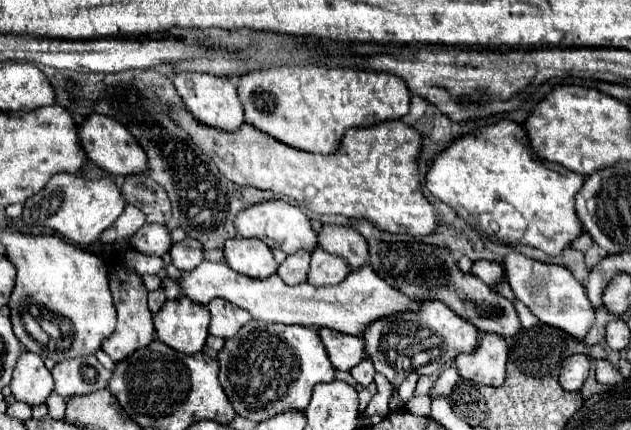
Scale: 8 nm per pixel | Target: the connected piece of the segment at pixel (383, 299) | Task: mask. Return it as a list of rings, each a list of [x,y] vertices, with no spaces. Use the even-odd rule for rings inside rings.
[[[203,260],[195,270],[181,272],[177,282],[185,296],[189,296],[193,302],[203,306],[209,304],[213,298],[225,298],[231,304],[247,310],[257,320],[331,328],[331,330],[353,334],[353,336],[361,336],[365,328],[375,320],[395,316],[401,312],[419,312],[423,302],[417,298],[409,298],[403,292],[389,286],[369,266],[363,266],[361,270],[351,272],[343,282],[335,286],[317,288],[307,282],[297,286],[287,286],[279,278],[279,274],[271,274],[269,278],[257,280],[257,278],[249,278],[245,274],[231,270],[225,262]]]

